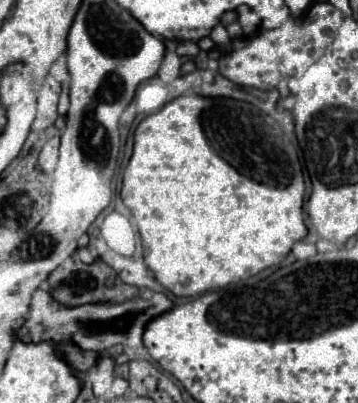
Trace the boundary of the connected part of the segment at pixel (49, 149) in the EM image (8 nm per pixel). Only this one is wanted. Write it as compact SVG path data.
M52 137L40 151L40 157L38 157L38 163L40 167L46 171L46 173L52 173L56 169L56 163L58 163L58 145L60 145L60 139L58 137Z

